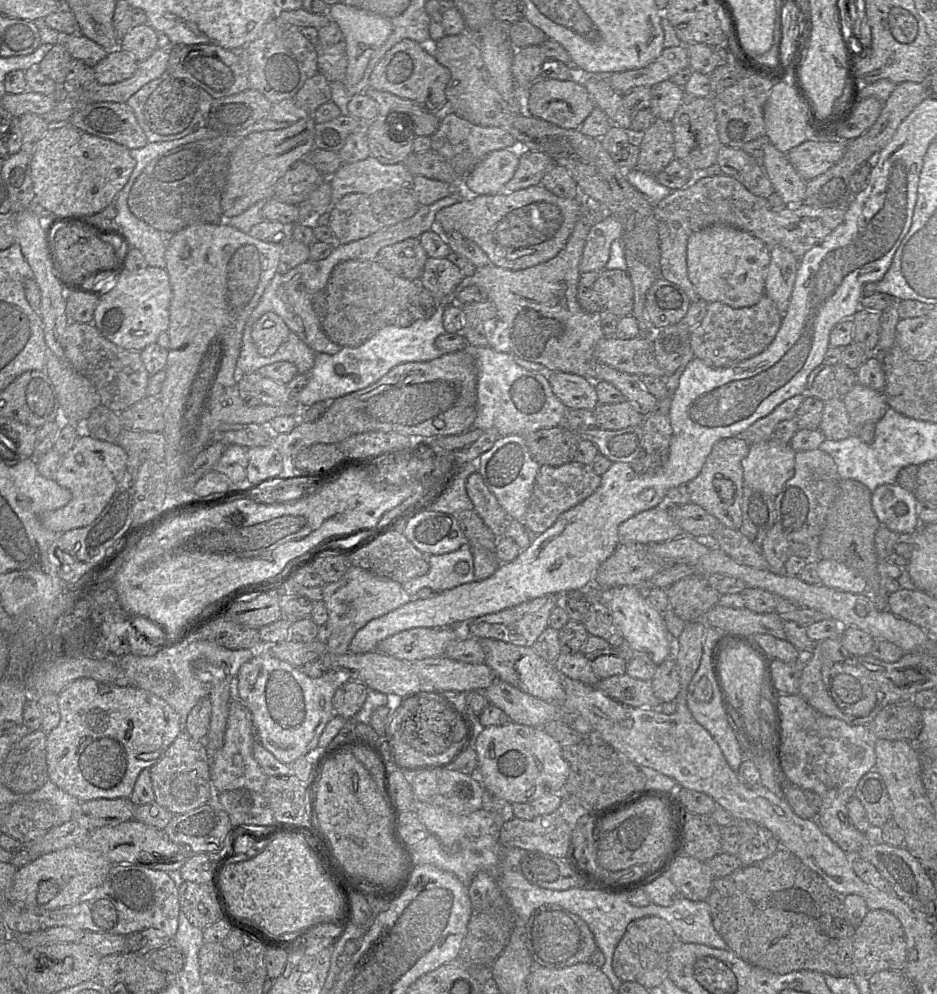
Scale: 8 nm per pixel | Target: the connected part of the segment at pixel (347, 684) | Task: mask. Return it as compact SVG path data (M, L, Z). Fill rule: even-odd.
M341 679L333 697L333 711L344 719L352 719L362 708L369 688L352 679Z

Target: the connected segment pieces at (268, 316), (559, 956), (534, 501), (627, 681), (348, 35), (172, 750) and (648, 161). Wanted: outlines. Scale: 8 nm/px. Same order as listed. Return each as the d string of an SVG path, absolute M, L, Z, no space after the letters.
M267 312L255 323L252 339L258 353L263 357L270 357L287 340L290 332L280 316Z
M542 905L533 911L525 925L525 945L534 966L550 969L589 963L597 950L593 934L587 924L558 905Z
M573 461L557 467L540 466L522 522L528 529L539 535L550 528L563 512L591 496L600 485L601 476L595 473L592 465Z
M626 673L600 679L596 687L610 698L630 707L657 709L661 704L651 682L630 677Z
M338 2L328 7L327 15L331 20L338 24L343 34L343 40L346 43L347 68L345 80L347 80L347 90L351 90L364 76L366 68L374 53L382 47L391 34L392 18L386 18Z
M185 729L181 730L163 757L155 765L151 766L149 770L155 794L154 801L174 815L197 809L209 802L215 795L210 777L210 757L208 756L204 741L193 739Z
M657 119L640 135L634 135L639 145L636 168L653 175L663 171L674 156L674 135L671 121Z

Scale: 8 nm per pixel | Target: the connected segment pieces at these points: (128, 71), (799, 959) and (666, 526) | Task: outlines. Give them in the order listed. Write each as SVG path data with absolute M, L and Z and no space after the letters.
M116 48L107 53L94 67L95 81L99 84L114 84L130 78L138 62L127 52Z
M780 847L773 855L754 864L742 865L725 877L714 878L706 901L710 907L713 926L725 941L728 949L754 966L778 974L786 974L798 970L812 970L820 972L823 975L852 977L852 975L857 973L852 959L852 941L856 928L851 926L845 919L843 897L832 890L820 875L807 867L797 856L785 848Z
M668 506L655 507L629 518L618 527L621 543L657 544L684 532L671 518Z

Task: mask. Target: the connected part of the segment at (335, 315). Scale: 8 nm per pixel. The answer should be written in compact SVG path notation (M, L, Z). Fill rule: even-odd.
M349 260L332 270L326 285L327 313L321 320L326 336L341 347L357 347L382 328L394 325L411 300L425 288L419 280L395 275L376 261Z

